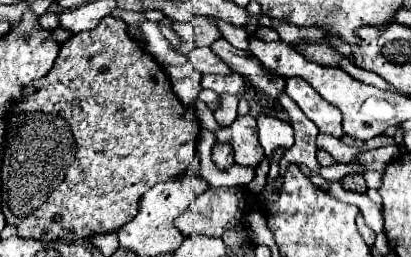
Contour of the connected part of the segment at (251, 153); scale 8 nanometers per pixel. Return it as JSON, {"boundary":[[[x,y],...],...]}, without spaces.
{"boundary":[[[239,116],[233,126],[219,129],[215,132],[217,142],[229,142],[235,150],[235,164],[257,168],[263,160],[263,148],[257,140],[257,122],[255,118]]]}

